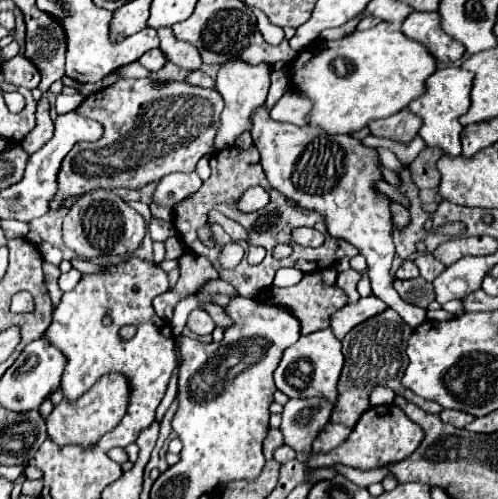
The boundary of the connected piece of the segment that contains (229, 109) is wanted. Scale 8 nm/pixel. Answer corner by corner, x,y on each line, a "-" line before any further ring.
232,61
224,63
216,77
216,89
224,97
224,111
220,115
220,129
214,139
214,149
222,151
234,145
234,141
246,133
252,131
252,113
264,105
268,89
270,89
270,71
266,65
248,65
244,61

